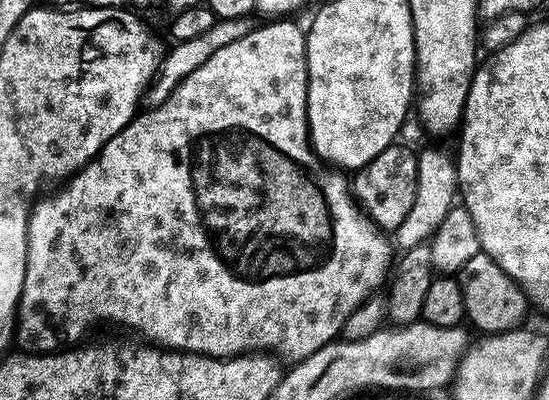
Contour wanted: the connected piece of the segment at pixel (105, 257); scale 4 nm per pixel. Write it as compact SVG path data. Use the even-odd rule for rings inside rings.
M272 19L267 23L269 23L269 25L257 24L249 33L242 35L242 39L230 43L230 47L222 47L218 51L214 51L214 55L210 55L210 59L206 59L206 63L202 63L202 67L198 67L198 71L191 73L186 80L168 96L166 103L144 111L148 113L143 114L143 112L141 112L139 115L134 116L131 123L129 123L125 129L118 131L118 135L114 135L114 139L110 139L100 148L100 154L97 155L97 157L92 158L80 172L72 174L70 180L63 186L65 189L62 190L57 197L44 203L42 201L35 206L29 225L26 283L24 284L22 299L20 300L20 315L18 318L18 328L16 330L16 341L18 345L24 348L21 350L27 351L32 355L63 351L75 346L77 343L83 342L80 340L87 335L88 328L90 328L91 325L96 325L99 321L116 320L118 324L125 325L126 328L133 329L134 332L141 333L144 337L149 337L149 339L152 340L149 342L155 343L157 346L163 347L168 351L198 353L221 359L244 355L249 351L275 351L281 358L293 357L291 360L299 363L303 361L304 358L310 356L311 353L317 353L322 346L331 345L333 341L337 340L337 338L341 336L347 317L354 312L355 309L359 308L364 301L373 296L373 293L377 290L375 288L383 281L387 271L389 274L390 266L393 264L393 246L390 244L389 238L387 241L387 239L384 238L387 236L377 231L376 227L368 221L365 214L356 204L352 196L349 178L345 176L343 172L337 171L335 168L329 167L325 162L321 161L320 158L316 156L315 149L312 148L308 131L308 42L306 40L305 30L303 28L299 29L299 27L292 22L292 19Z

